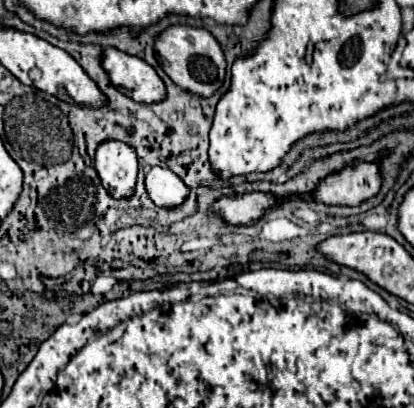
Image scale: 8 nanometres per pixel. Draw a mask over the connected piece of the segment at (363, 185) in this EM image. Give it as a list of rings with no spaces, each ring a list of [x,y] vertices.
[[[354,163],[352,167],[324,179],[316,189],[316,201],[326,205],[360,205],[380,189],[376,163]]]

